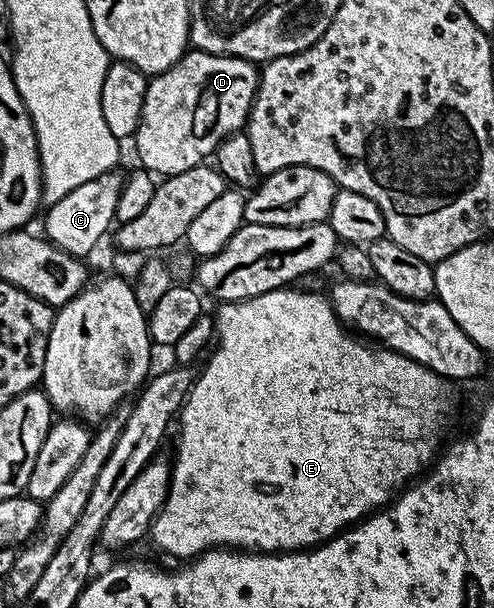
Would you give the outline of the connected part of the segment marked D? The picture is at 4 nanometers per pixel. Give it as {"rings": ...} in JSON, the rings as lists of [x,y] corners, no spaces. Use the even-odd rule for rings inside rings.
{"rings":[[[191,48],[168,71],[153,74],[146,82],[144,107],[140,111],[140,123],[135,131],[132,144],[138,152],[141,168],[165,179],[180,175],[192,167],[203,164],[218,152],[218,144],[233,133],[245,130],[250,120],[250,108],[258,90],[259,66],[243,57],[224,57],[220,53],[205,53]]]}

